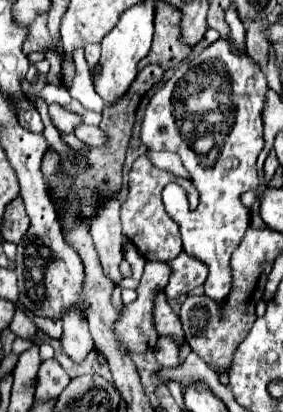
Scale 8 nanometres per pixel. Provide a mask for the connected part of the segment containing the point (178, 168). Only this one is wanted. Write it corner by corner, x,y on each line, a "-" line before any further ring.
147,150
147,156
149,160
161,168
161,170
169,170
171,174
175,176
187,176
183,164
181,164
181,158
177,154
171,154
171,152
155,152
155,150

